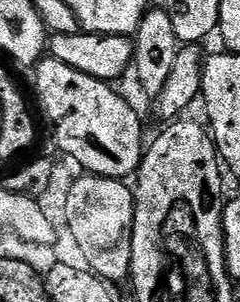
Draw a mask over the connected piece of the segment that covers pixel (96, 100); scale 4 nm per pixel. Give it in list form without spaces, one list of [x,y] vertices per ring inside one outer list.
[[[43,58],[33,68],[34,91],[38,94],[38,103],[46,114],[48,122],[54,126],[54,135],[58,138],[58,151],[68,157],[76,157],[80,161],[83,172],[102,175],[104,178],[129,180],[142,164],[144,142],[142,143],[142,119],[134,112],[134,107],[122,95],[117,95],[111,84],[103,79],[88,77],[88,73],[80,73],[80,69],[71,69],[64,61]]]

